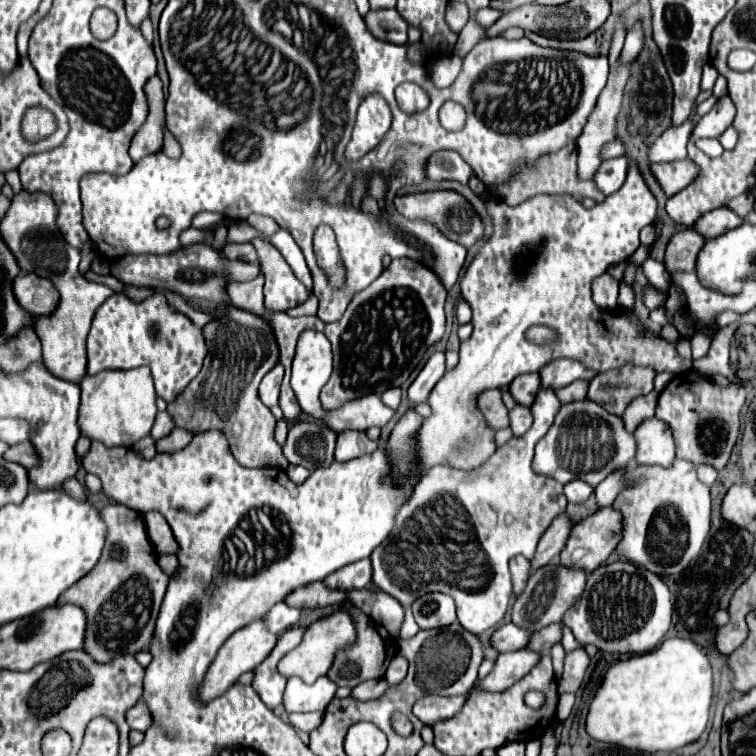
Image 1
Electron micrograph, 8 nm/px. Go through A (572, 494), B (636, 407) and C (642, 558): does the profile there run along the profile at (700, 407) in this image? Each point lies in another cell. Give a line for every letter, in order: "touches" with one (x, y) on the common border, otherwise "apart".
A: apart
B: touches (656, 405)
C: touches (687, 461)

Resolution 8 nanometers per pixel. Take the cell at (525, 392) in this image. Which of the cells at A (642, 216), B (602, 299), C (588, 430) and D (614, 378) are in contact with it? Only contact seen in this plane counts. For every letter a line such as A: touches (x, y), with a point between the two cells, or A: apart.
A: touches (523, 374)
B: apart
C: apart
D: apart

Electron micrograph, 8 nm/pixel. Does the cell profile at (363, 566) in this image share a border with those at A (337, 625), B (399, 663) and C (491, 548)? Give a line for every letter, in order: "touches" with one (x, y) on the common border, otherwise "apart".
A: apart
B: apart
C: touches (371, 569)

